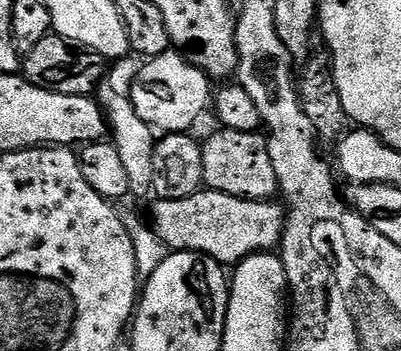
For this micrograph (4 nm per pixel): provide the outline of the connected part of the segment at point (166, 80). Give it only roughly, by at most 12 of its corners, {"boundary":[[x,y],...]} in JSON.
{"boundary":[[177,50],[149,59],[128,96],[155,130],[183,134],[212,81]]}

